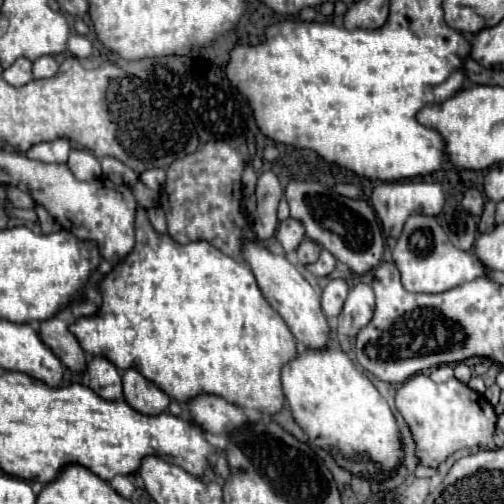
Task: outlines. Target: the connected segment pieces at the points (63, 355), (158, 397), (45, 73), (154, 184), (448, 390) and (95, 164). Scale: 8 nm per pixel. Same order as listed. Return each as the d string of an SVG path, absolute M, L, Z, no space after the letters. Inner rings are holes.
M66 307L52 319L40 323L40 337L70 371L80 373L86 369L86 353L68 329L72 323L74 323L72 307Z
M126 369L122 373L124 381L124 397L136 411L144 415L158 415L168 409L170 397L160 391L154 383L142 377L136 369Z
M46 55L46 57L38 59L38 61L34 61L32 75L34 75L34 79L44 79L44 77L52 77L56 71L58 71L56 59L50 57L50 55Z
M150 169L150 171L144 171L140 175L140 181L148 187L148 189L154 189L154 191L160 191L164 181L166 181L166 171L164 169Z
M420 373L402 383L396 393L396 409L410 425L412 437L418 445L418 457L426 467L438 467L446 457L460 449L486 447L496 449L492 439L496 427L496 411L476 391L458 379L446 383L434 383L428 375Z
M72 149L66 165L74 173L74 177L80 179L80 181L98 179L102 175L100 161L90 151L84 151L84 149Z

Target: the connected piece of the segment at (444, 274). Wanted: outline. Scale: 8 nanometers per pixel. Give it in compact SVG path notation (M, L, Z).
M412 215L406 221L404 231L392 251L392 257L400 269L404 289L412 293L442 293L484 273L484 265L480 263L480 259L474 253L456 249L438 221L426 215Z

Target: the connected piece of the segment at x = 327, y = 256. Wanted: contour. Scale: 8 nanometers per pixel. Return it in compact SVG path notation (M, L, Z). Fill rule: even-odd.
M324 249L324 251L320 253L318 261L316 261L316 263L306 265L306 269L308 269L312 275L316 275L316 277L326 277L326 275L330 275L330 273L332 273L334 265L336 265L334 255L332 255L330 251L326 251L326 249Z

